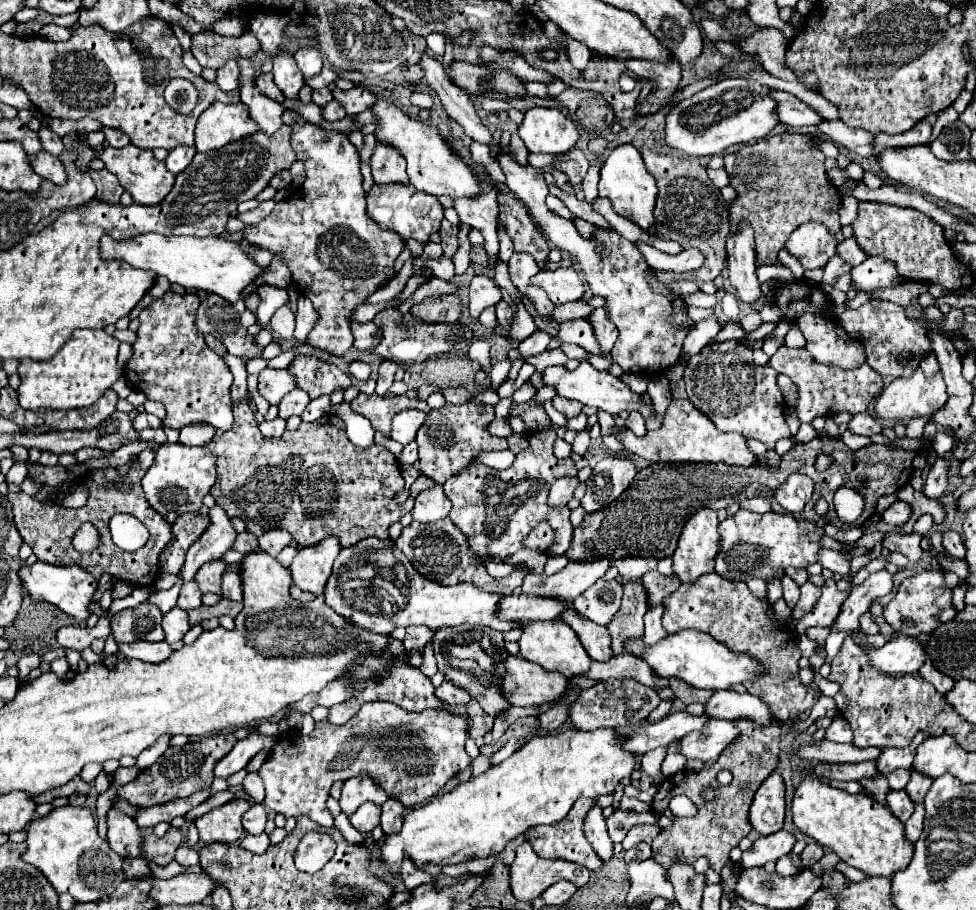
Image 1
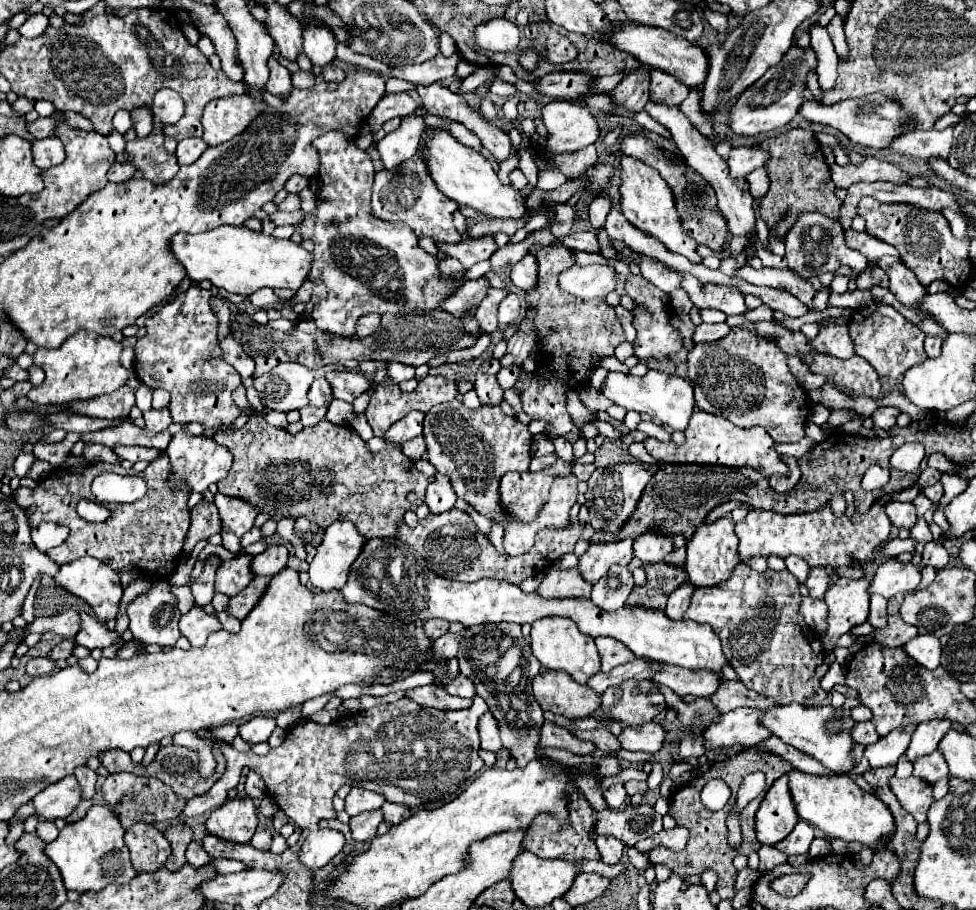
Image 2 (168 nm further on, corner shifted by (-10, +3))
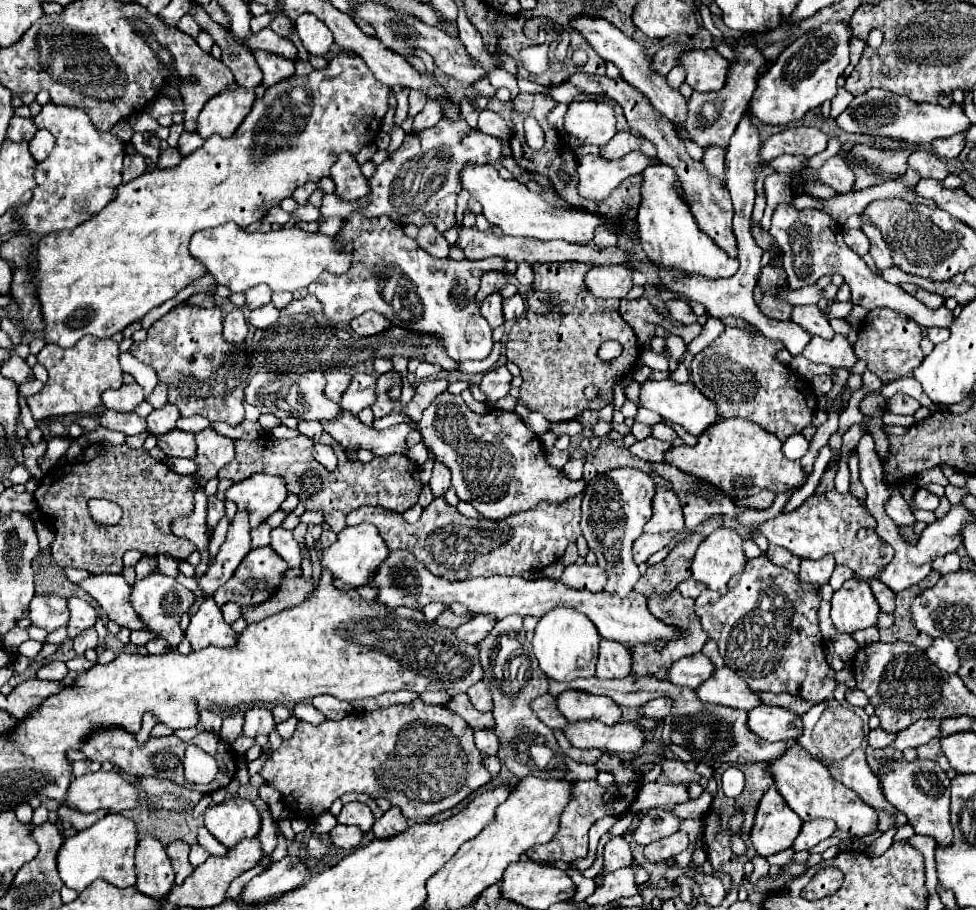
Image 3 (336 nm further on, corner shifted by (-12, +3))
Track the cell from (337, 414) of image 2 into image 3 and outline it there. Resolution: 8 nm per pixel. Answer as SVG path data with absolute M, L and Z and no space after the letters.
M344 412L340 420L324 422L324 432L328 432L344 450L366 448L376 456L388 454L406 454L406 436L414 430L410 424L396 424L384 430L374 430L364 426L358 416Z

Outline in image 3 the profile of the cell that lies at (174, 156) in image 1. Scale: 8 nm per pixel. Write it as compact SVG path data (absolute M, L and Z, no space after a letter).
M182 132L182 136L180 136L180 142L178 142L178 150L180 150L180 154L182 157L186 156L186 154L190 154L190 152L194 152L196 148L200 148L204 144L204 140L202 140L202 136L198 134L198 132Z

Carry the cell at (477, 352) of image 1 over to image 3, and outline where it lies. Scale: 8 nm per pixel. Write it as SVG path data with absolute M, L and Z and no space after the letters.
M498 292L492 294L492 296L488 296L482 302L480 310L482 310L482 316L488 320L488 324L492 328L498 328L498 326L504 324L504 316L502 316L502 296Z

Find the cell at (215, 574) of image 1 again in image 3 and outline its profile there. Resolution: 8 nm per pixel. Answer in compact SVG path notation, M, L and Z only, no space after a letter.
M270 546L254 548L242 560L242 564L236 568L234 576L214 592L214 600L218 606L228 604L228 602L236 602L238 606L258 606L274 596L274 592L280 588L280 582L282 582L288 568L290 568L288 562L284 562Z

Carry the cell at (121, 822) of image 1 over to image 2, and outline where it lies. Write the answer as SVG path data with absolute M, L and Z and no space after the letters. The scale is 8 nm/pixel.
M136 822L124 834L124 842L130 850L132 864L138 868L138 872L154 872L162 868L166 856L170 854L170 842L160 830L146 822Z

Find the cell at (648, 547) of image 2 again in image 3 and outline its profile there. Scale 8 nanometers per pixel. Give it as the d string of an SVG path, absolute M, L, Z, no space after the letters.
M656 486L656 496L652 500L652 518L644 526L644 532L658 534L658 532L682 532L684 530L684 516L678 496L668 490L666 486Z

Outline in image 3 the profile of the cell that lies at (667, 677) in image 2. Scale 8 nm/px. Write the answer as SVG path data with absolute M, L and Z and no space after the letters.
M722 666L712 680L704 682L700 688L696 688L700 694L700 700L710 704L722 704L730 708L740 710L752 710L762 704L760 696L748 688L748 684L728 666Z

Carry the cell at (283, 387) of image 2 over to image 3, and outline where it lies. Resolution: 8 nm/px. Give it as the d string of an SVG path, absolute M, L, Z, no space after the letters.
M258 372L250 378L244 388L244 398L248 404L256 406L262 414L274 414L276 418L294 416L298 420L334 420L342 414L340 404L328 400L324 396L326 378L322 372L306 372L306 374L284 374L284 372Z

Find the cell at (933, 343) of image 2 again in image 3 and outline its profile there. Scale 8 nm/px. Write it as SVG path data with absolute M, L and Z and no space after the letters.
M926 328L926 332L928 332L928 338L930 338L930 342L932 342L932 344L946 342L946 340L948 340L948 336L950 336L948 328Z

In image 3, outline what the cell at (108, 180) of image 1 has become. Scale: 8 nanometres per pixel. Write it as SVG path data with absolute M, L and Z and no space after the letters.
M130 148L128 152L126 152L126 158L124 158L124 170L122 170L122 182L128 182L128 180L132 180L132 178L138 178L140 174L144 174L146 172L146 162L144 162L144 156L138 152L138 150L134 150L134 148Z

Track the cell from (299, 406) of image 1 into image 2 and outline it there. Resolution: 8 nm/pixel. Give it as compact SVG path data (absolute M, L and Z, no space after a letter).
M324 378L314 380L314 384L310 386L310 392L308 392L308 402L314 408L328 406L332 402L332 388L330 388L330 384Z

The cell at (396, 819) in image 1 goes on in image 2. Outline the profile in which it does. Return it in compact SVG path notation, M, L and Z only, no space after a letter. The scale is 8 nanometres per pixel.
M392 802L384 804L382 812L384 812L384 820L390 822L390 824L398 824L398 822L402 822L404 818L408 818L412 814L408 806L404 806L404 804L392 804Z

